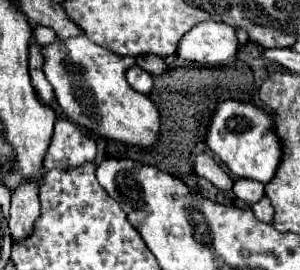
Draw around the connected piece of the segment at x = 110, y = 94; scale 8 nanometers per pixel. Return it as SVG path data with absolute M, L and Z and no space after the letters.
M88 36L44 46L44 56L44 74L54 86L56 102L74 124L84 126L92 136L124 142L142 150L156 144L160 136L160 112L148 96L132 90L126 82L126 70L136 64L132 56L118 56L94 44Z

